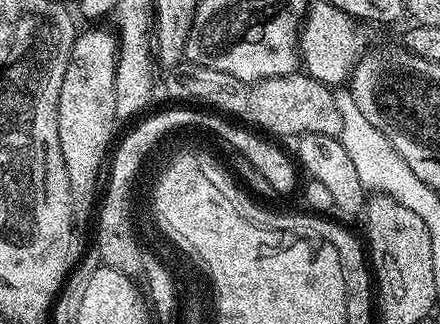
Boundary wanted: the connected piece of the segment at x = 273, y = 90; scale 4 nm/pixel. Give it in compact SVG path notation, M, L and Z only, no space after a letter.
M300 71L291 73L289 77L271 77L255 82L248 94L248 113L261 125L259 128L265 134L277 138L299 139L308 133L339 137L342 131L342 115L338 115L332 89Z

